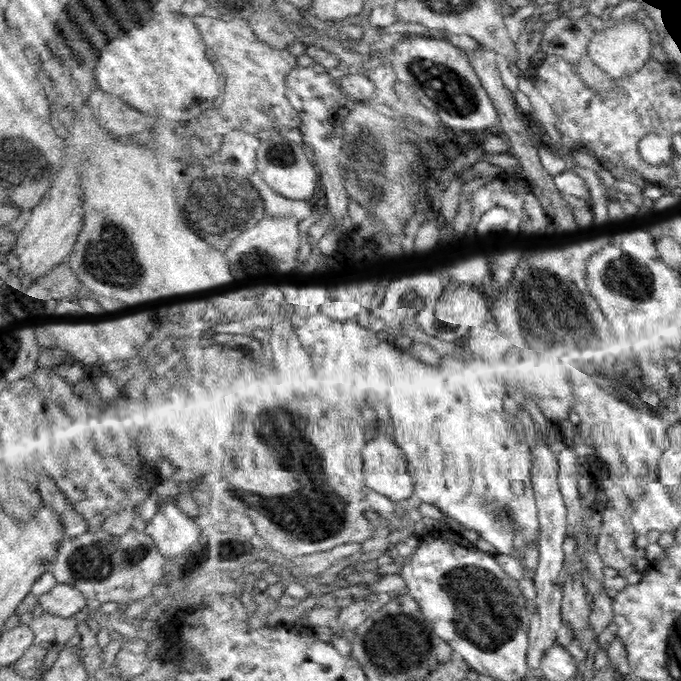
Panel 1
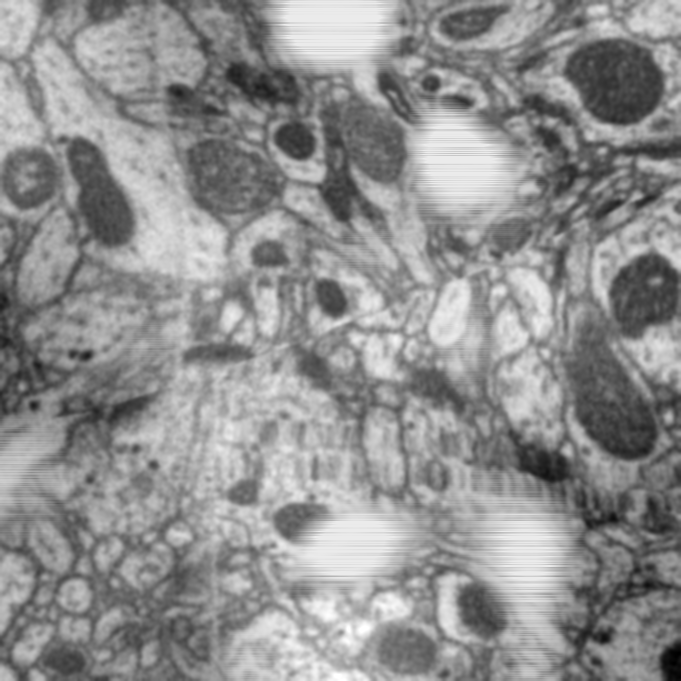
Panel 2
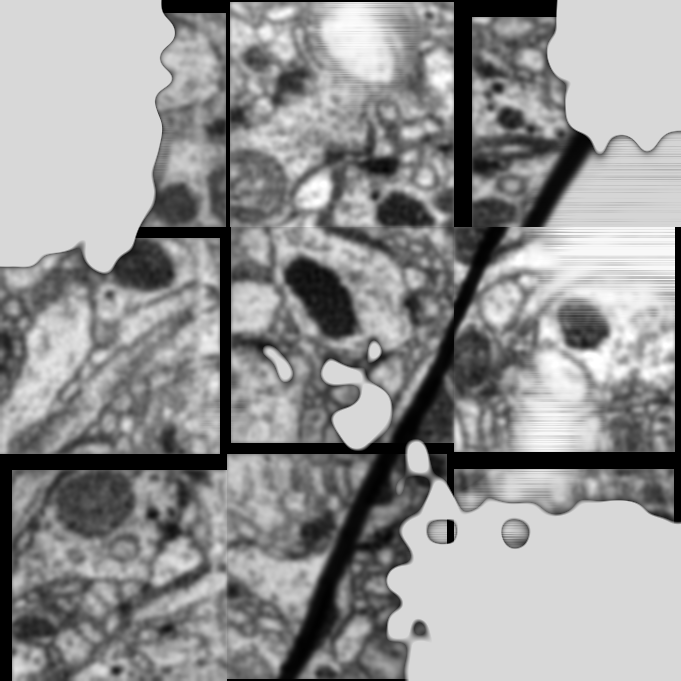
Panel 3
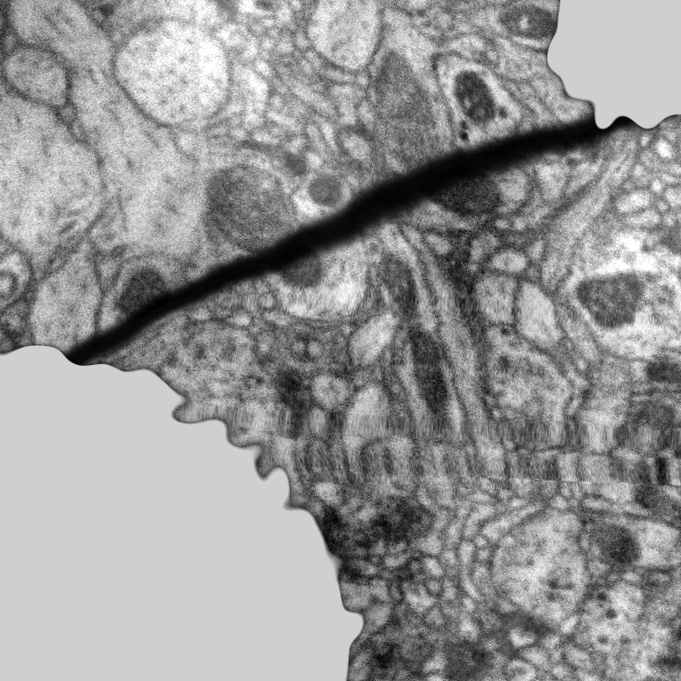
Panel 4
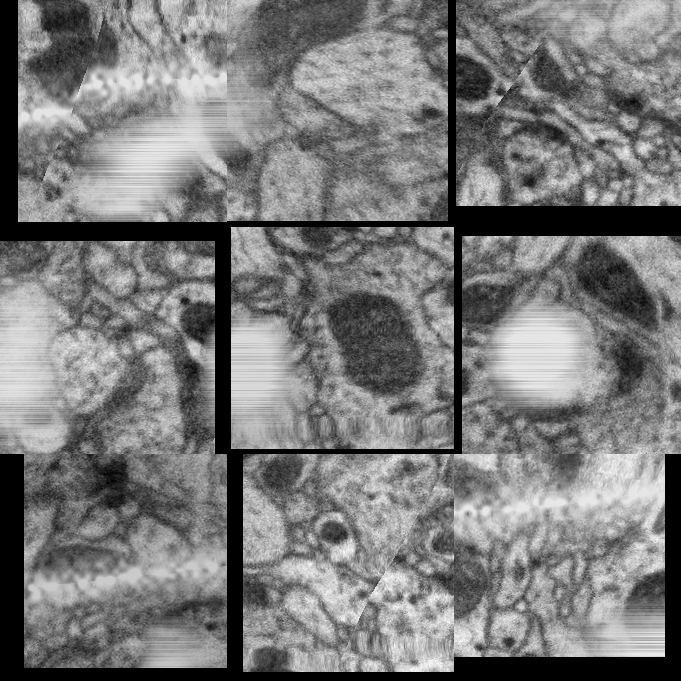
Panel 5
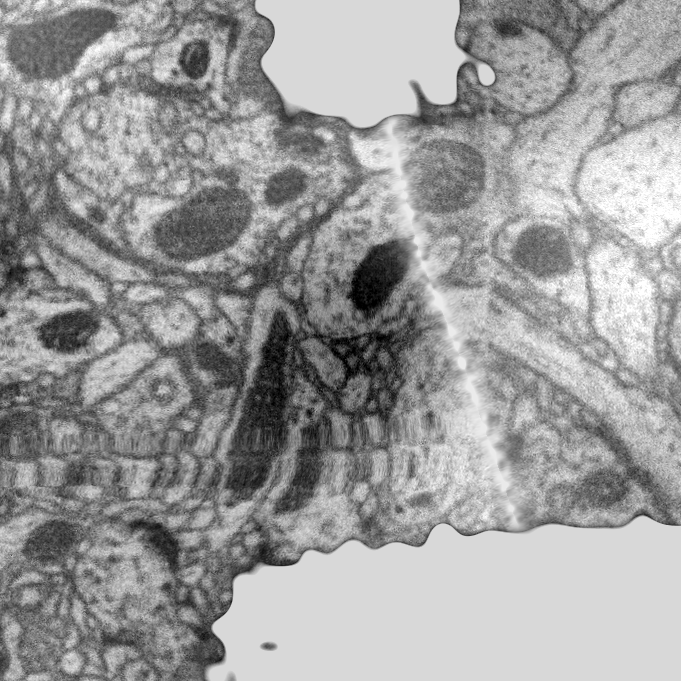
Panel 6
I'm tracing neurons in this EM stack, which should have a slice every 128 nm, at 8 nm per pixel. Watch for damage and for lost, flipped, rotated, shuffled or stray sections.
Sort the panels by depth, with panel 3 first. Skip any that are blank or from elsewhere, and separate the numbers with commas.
3, 6, 4, 2, 1, 5

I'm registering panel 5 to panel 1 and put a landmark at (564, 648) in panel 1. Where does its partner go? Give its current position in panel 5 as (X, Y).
(523, 615)

